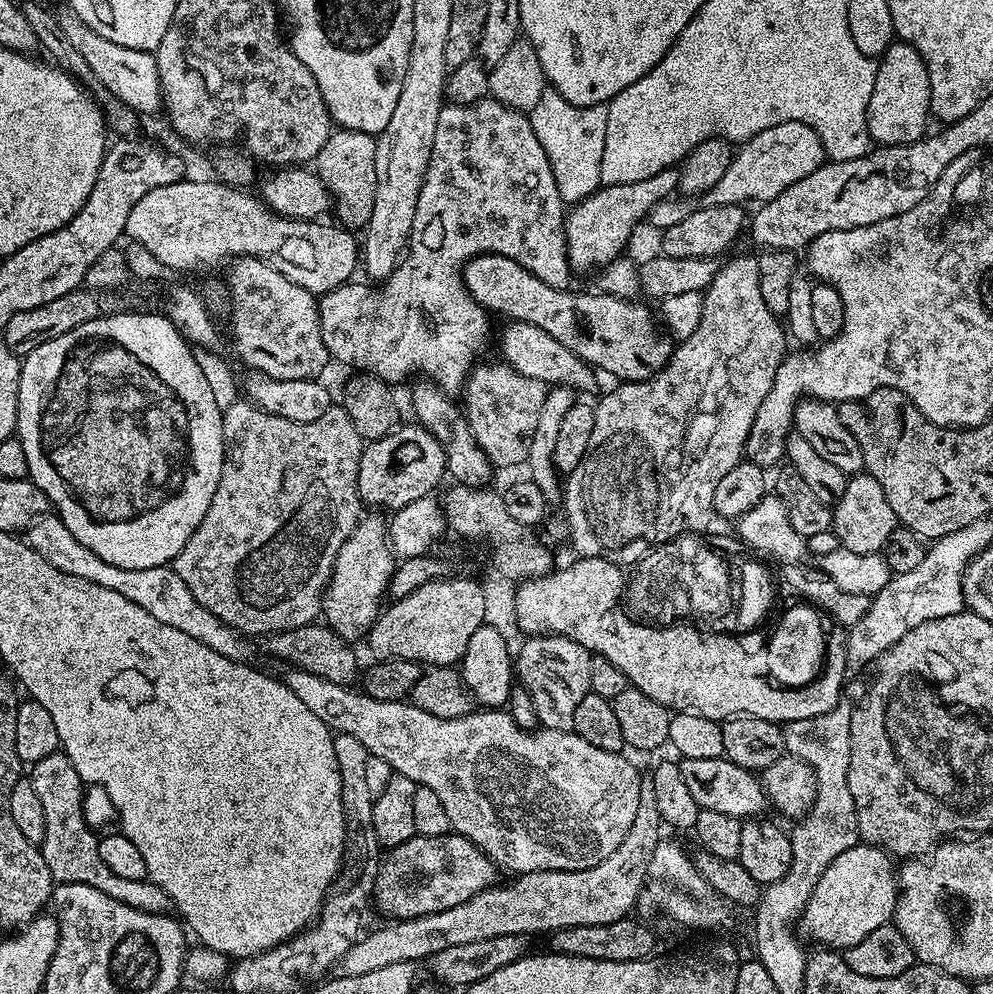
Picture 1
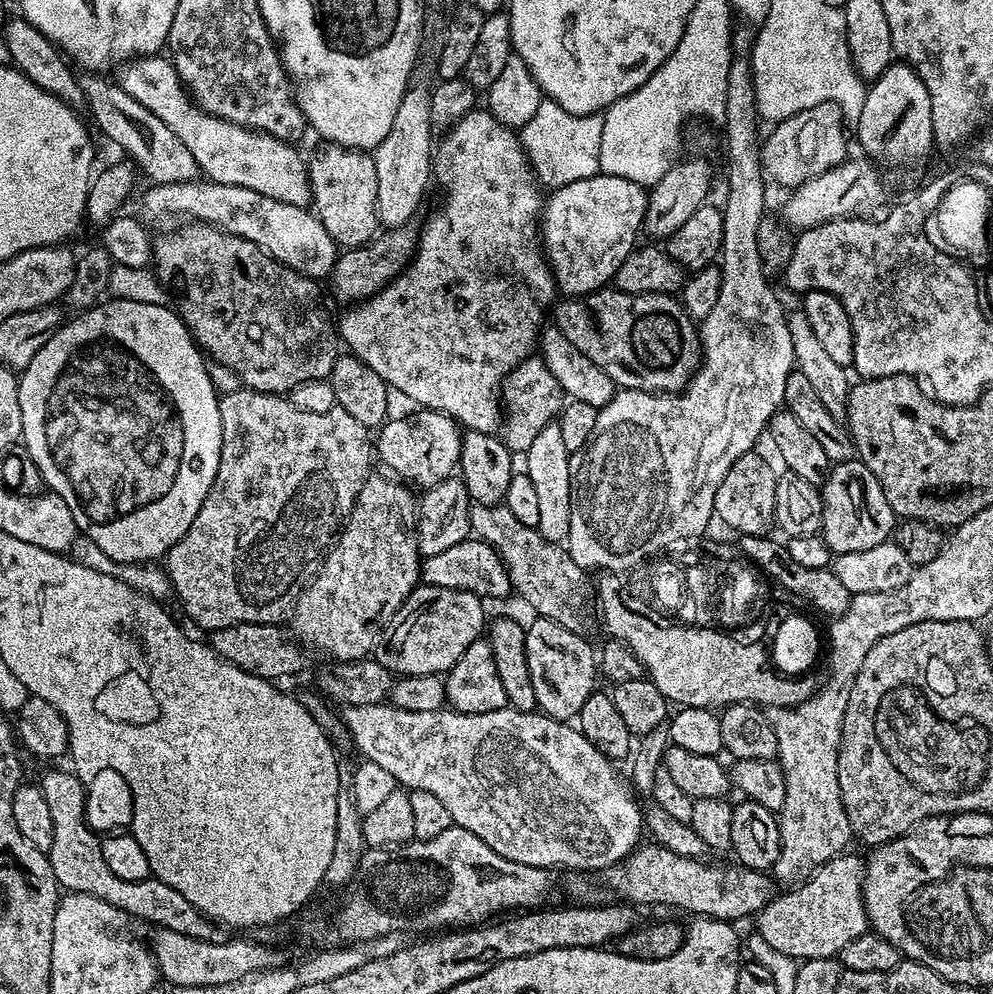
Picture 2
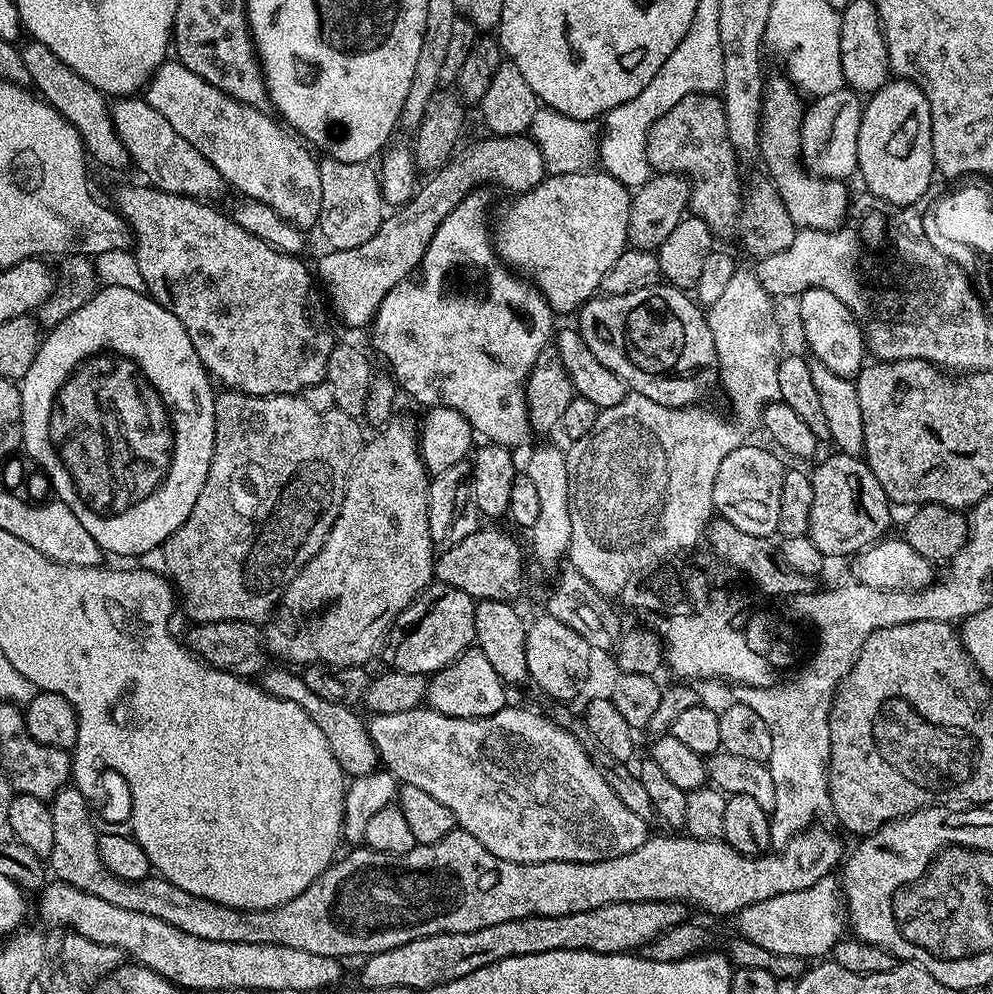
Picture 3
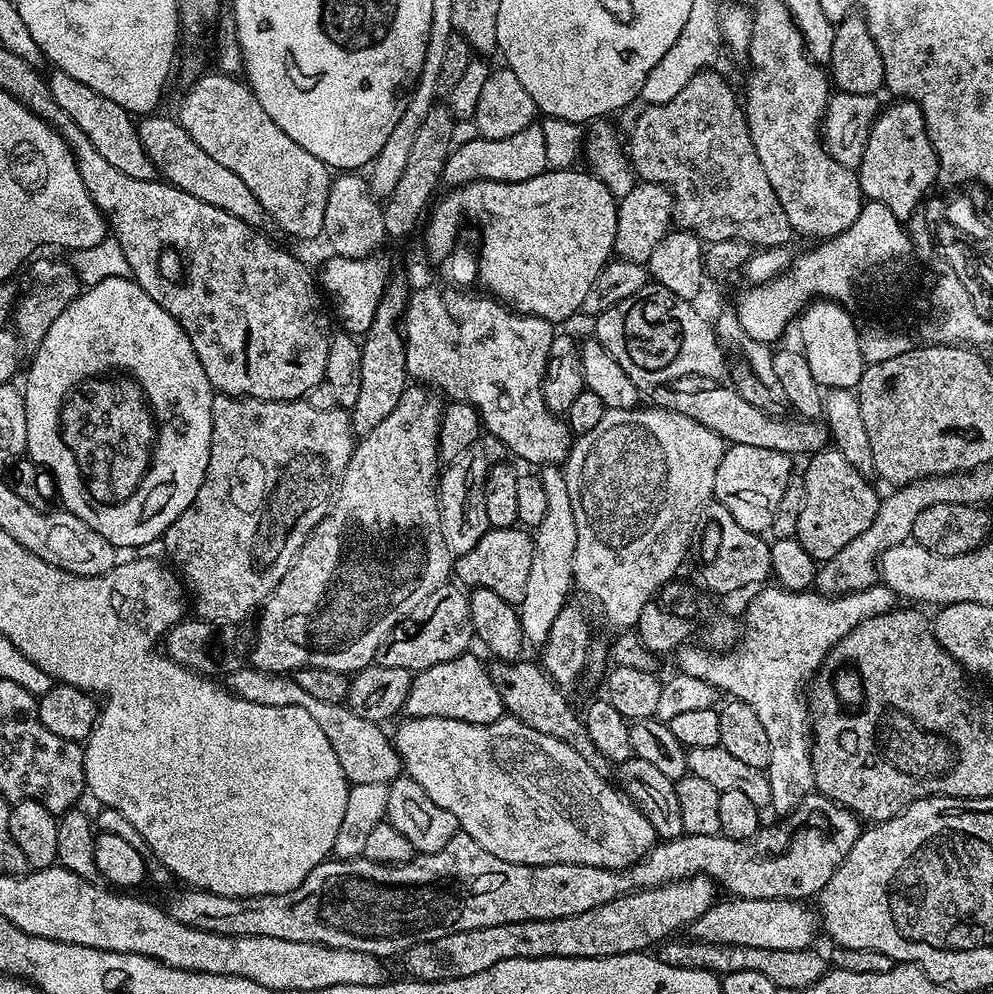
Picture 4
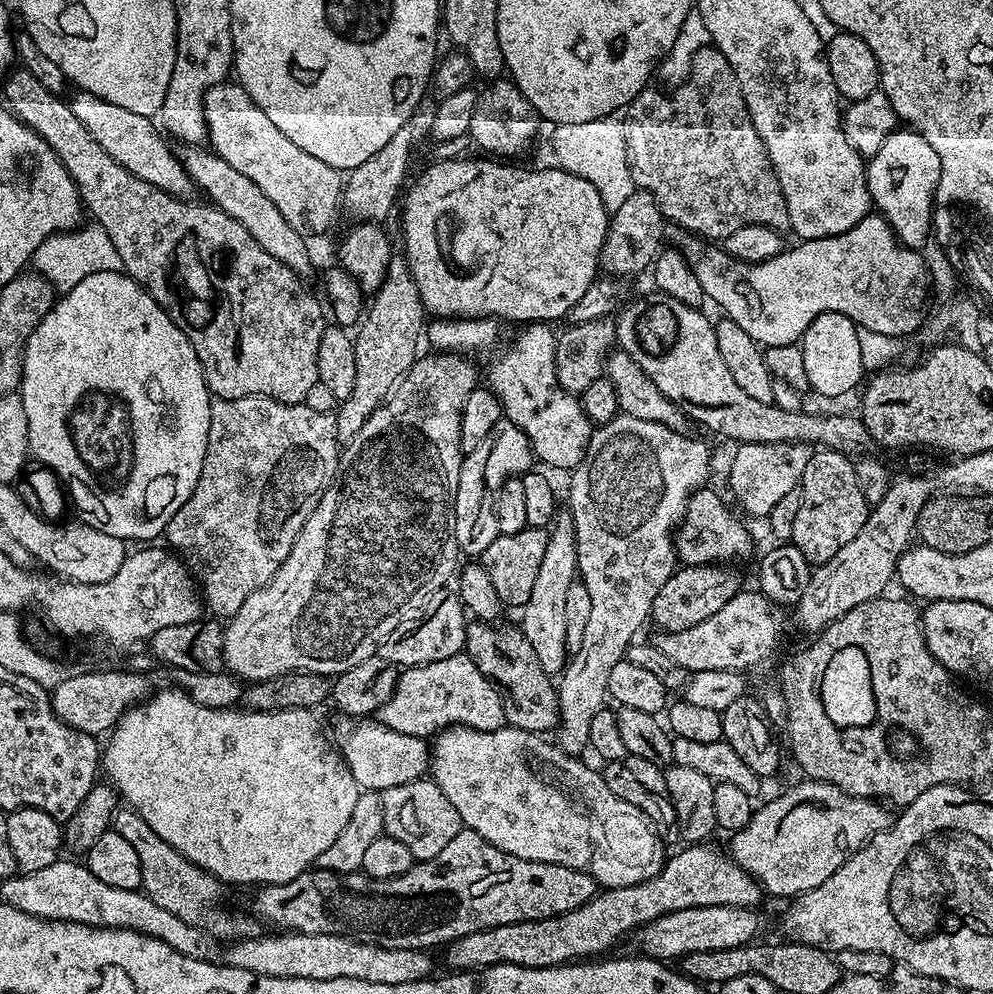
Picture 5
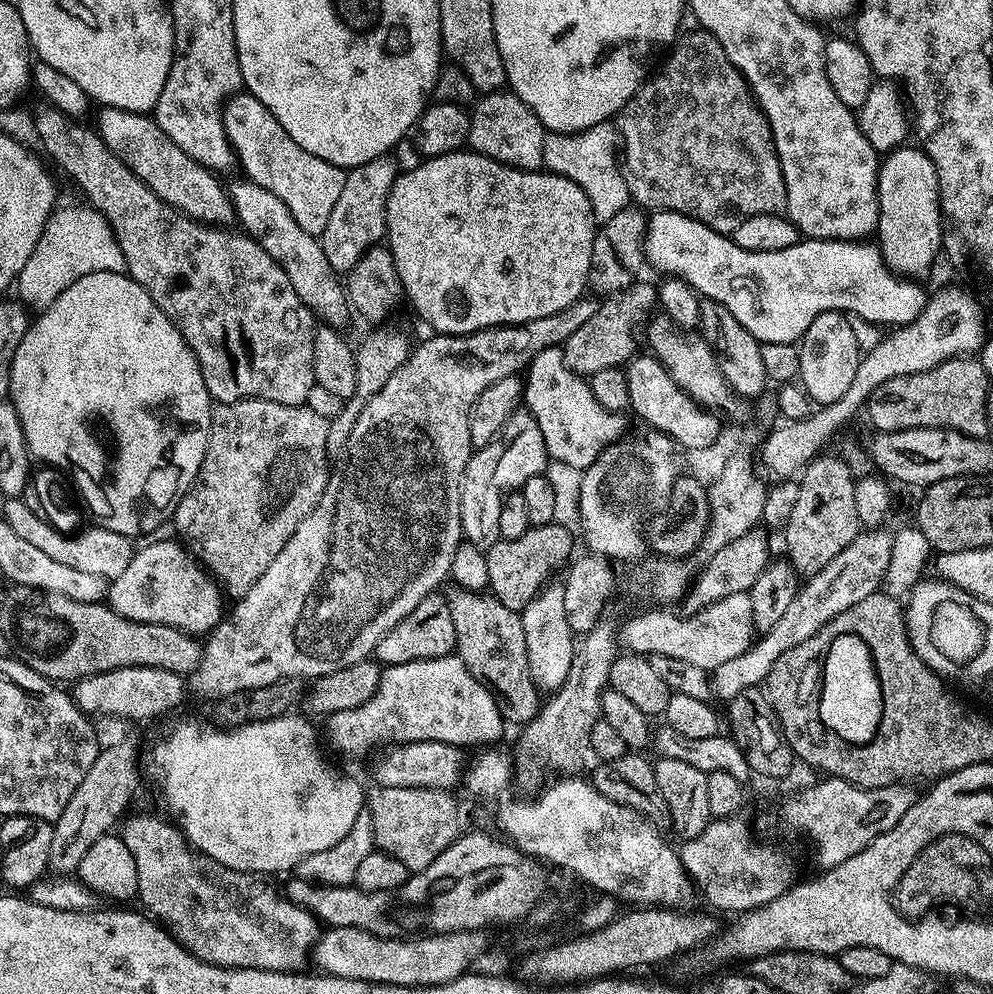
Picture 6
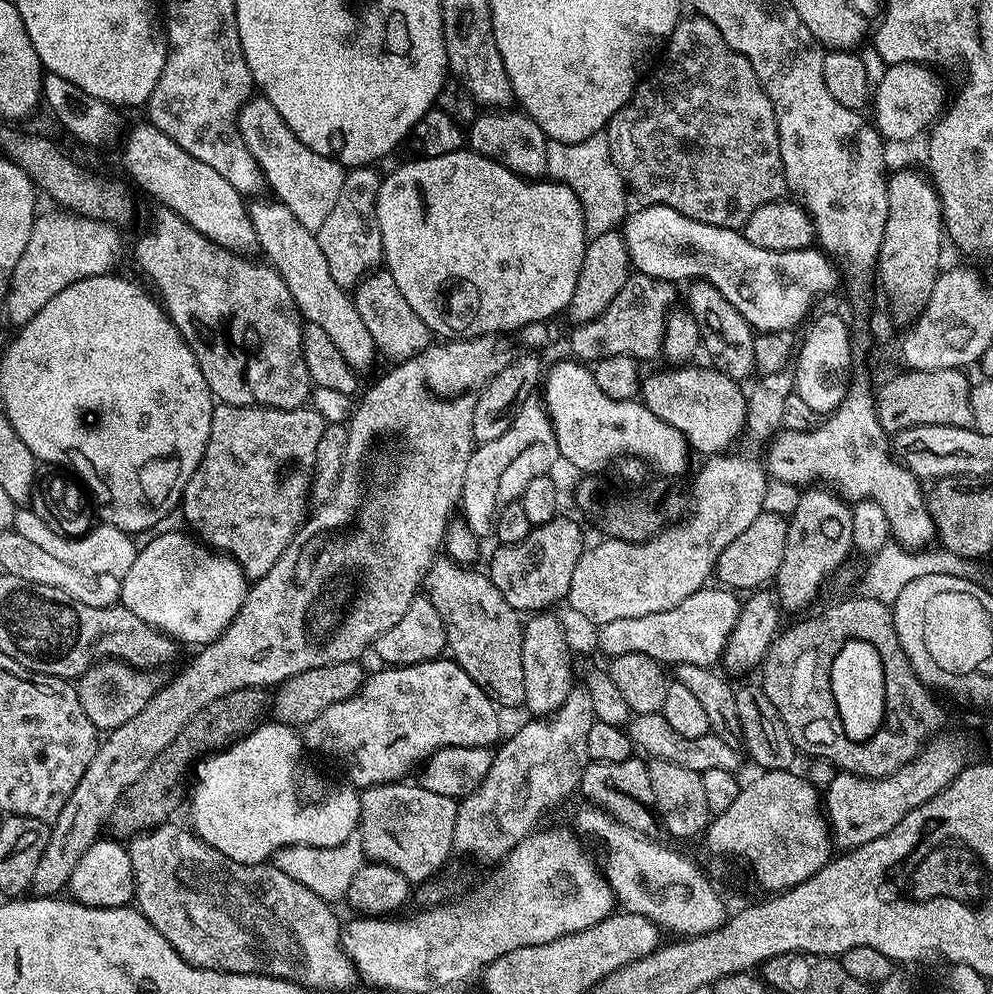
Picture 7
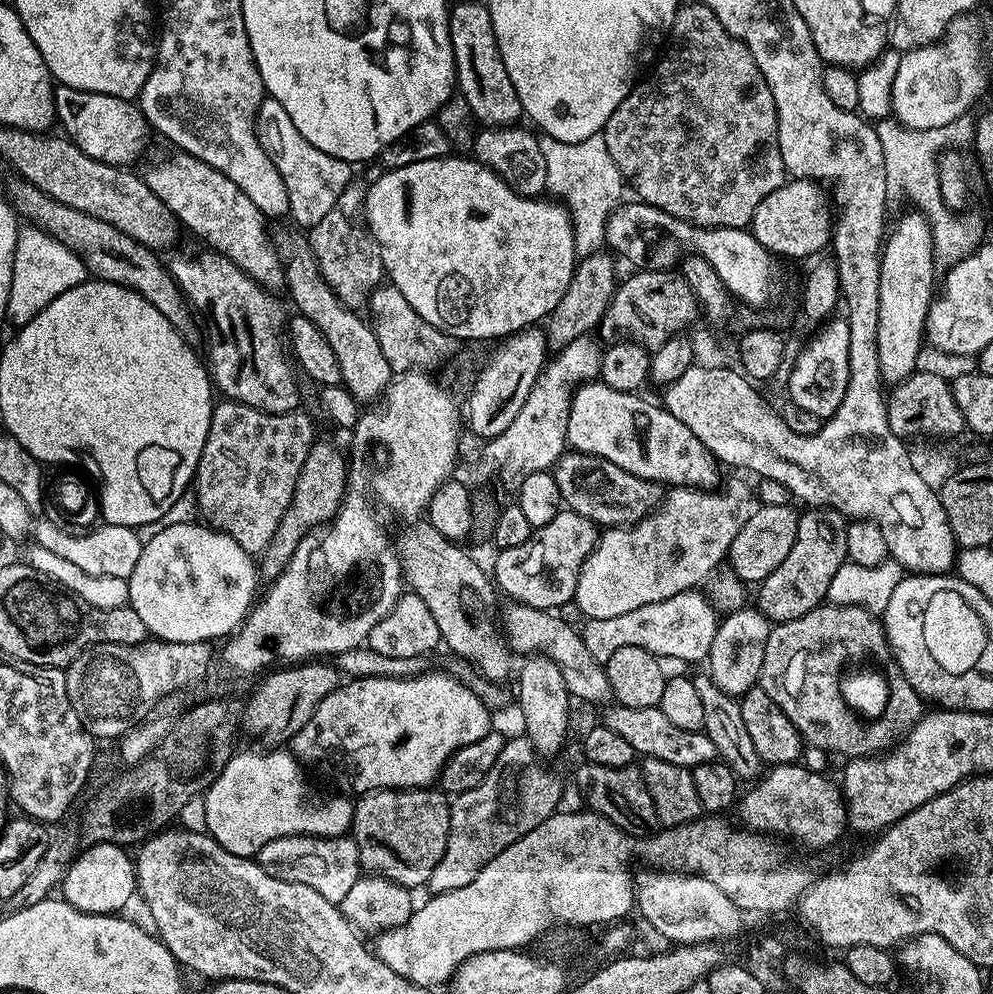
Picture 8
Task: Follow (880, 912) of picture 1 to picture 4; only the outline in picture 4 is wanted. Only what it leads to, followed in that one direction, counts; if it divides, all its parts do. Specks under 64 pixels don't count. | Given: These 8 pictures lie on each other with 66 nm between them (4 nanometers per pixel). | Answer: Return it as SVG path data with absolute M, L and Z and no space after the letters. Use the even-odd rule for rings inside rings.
M762 898L717 899L702 918L698 918L686 928L687 935L694 940L710 942L711 944L729 944L730 946L758 946L761 950L802 950L813 947L816 932L818 936L818 916L807 907L807 903L799 900L763 900Z

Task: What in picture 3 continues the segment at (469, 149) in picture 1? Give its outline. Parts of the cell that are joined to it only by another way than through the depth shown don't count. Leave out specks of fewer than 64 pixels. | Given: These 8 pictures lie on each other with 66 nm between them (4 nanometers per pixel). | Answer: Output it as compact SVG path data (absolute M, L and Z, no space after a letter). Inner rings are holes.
M480 190L469 193L465 200L456 209L452 209L449 216L441 222L437 233L430 240L424 260L418 267L420 280L408 278L386 294L385 300L371 320L370 331L372 330L372 344L376 347L377 354L388 359L389 369L387 368L387 371L403 391L405 388L418 403L424 404L423 406L428 408L441 407L458 410L470 422L473 433L480 435L481 432L485 441L502 444L509 450L516 450L519 444L526 443L531 436L534 436L532 423L528 420L528 400L524 396L524 385L528 383L528 375L534 362L538 362L538 354L542 354L542 350L549 347L550 341L553 339L552 319L554 319L554 313L552 307L546 302L546 298L536 289L535 284L521 278L513 269L502 263L493 241L490 239L490 224L488 228L487 222L484 221L484 211L488 208L488 200L482 193L484 192ZM452 268L464 268L465 276L456 277L452 273Z

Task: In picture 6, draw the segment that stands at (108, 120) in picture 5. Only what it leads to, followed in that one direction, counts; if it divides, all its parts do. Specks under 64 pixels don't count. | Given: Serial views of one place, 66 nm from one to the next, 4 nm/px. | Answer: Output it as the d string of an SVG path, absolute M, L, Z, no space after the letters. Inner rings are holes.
M105 108L99 109L100 113L96 116L95 131L99 132L102 142L106 142L106 146L116 157L133 172L138 179L146 182L146 186L150 186L150 190L154 190L154 194L158 194L158 198L162 198L162 202L166 202L170 206L174 206L182 214L186 214L195 220L201 220L203 224L213 226L228 226L233 223L234 213L232 210L232 198L228 195L228 189L222 183L215 173L208 168L201 166L194 158L190 158L190 154L186 154L186 150L182 150L182 146L178 146L171 140L162 130L162 126L158 126L158 122L151 115L142 112L127 112L121 108Z

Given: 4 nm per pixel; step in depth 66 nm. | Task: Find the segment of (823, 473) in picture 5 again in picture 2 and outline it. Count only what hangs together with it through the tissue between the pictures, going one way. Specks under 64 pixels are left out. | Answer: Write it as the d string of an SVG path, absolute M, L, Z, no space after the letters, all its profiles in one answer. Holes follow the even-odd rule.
M853 458L841 464L832 464L819 491L822 504L819 535L823 536L826 546L833 554L870 550L870 546L885 543L893 535L898 517L890 502L886 502L886 494L878 478L870 474L870 470L860 459Z

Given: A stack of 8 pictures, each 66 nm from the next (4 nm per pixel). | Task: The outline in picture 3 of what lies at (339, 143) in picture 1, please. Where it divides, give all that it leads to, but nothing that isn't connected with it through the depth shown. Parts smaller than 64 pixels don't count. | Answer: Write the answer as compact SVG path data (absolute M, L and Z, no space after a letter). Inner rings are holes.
M324 158L319 161L322 174L322 210L318 232L328 239L329 249L350 250L369 242L378 233L386 217L380 177L371 163L342 162Z

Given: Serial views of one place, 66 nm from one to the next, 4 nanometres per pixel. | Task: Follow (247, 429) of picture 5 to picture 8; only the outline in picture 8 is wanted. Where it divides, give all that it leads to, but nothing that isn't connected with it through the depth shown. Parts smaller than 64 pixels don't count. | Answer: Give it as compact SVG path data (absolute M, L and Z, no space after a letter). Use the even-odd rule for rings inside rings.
M234 400L223 403L213 407L210 430L196 467L196 507L211 527L234 538L242 550L263 554L294 498L298 476L314 443L312 420L304 410L263 412Z

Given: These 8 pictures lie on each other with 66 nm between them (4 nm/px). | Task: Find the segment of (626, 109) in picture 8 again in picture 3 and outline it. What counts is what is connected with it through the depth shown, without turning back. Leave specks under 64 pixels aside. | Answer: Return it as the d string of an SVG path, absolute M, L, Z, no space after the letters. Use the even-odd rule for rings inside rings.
M697 94L682 98L682 102L675 104L662 118L658 118L658 122L654 122L654 126L648 132L646 154L653 173L672 172L688 181L688 187L692 189L691 215L702 218L702 222L706 222L706 226L710 226L710 230L717 237L737 236L744 243L745 250L756 256L755 258L782 254L782 250L786 250L786 246L794 242L798 231L796 223L790 218L790 214L786 214L782 198L776 194L776 189L767 179L750 185L748 193L744 196L744 188L740 185L741 165L728 137L724 101L719 95Z

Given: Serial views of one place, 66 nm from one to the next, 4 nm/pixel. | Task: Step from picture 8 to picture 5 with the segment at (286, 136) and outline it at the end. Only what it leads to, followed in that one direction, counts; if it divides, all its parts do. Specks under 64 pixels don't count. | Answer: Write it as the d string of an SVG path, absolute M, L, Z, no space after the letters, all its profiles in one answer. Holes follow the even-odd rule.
M225 82L211 88L204 96L204 117L208 123L211 151L230 162L234 170L246 174L246 178L250 178L254 186L259 186L262 194L266 194L266 198L270 198L270 202L278 206L282 218L286 218L286 222L290 222L290 226L294 226L298 234L313 238L312 236L322 235L331 226L336 211L341 211L342 208L341 169L326 166L326 162L318 162L314 154L306 154L302 146L294 146L294 142L290 142L290 138L286 138L286 134L282 134L282 130L278 130L278 126L274 126L274 122L270 122L270 118L262 114L262 110L258 110L250 94L246 94L239 83Z

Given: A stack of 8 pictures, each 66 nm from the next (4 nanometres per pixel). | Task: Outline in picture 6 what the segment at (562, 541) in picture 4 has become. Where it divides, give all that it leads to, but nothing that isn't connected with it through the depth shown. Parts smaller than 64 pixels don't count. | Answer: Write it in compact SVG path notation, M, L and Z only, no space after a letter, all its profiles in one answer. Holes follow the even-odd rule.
M560 582L545 584L540 593L520 612L522 627L526 634L529 677L544 694L557 692L562 682L566 682L566 674L570 674L570 662L574 662L574 654L578 647L570 622L566 618L563 588L564 585Z

